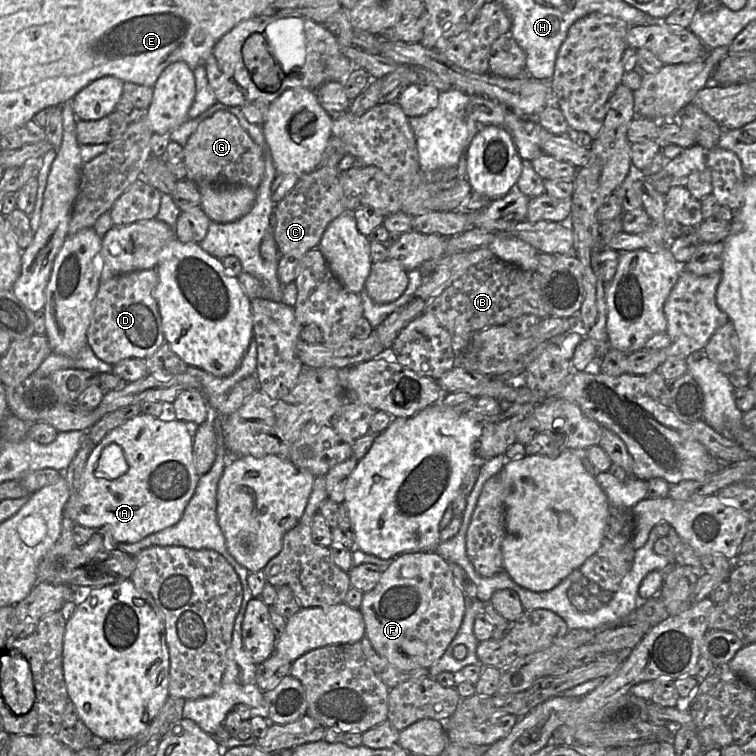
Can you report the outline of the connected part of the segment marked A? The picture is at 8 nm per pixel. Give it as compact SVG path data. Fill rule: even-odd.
M142 412L128 419L93 447L81 475L79 491L69 497L64 507L64 515L75 525L108 529L118 544L135 543L175 525L181 519L201 477L195 467L192 435L193 428L181 420L163 420ZM112 443L122 448L128 470L116 479L106 479L97 473L96 468L101 452Z

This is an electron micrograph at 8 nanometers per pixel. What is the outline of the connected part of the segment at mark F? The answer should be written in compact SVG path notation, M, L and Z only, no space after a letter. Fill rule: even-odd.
M403 553L392 560L390 565L384 570L377 585L371 591L364 594L359 610L365 623L365 636L369 639L376 652L397 669L410 672L418 668L429 669L443 656L462 624L466 612L466 596L452 573L451 565L438 553Z

